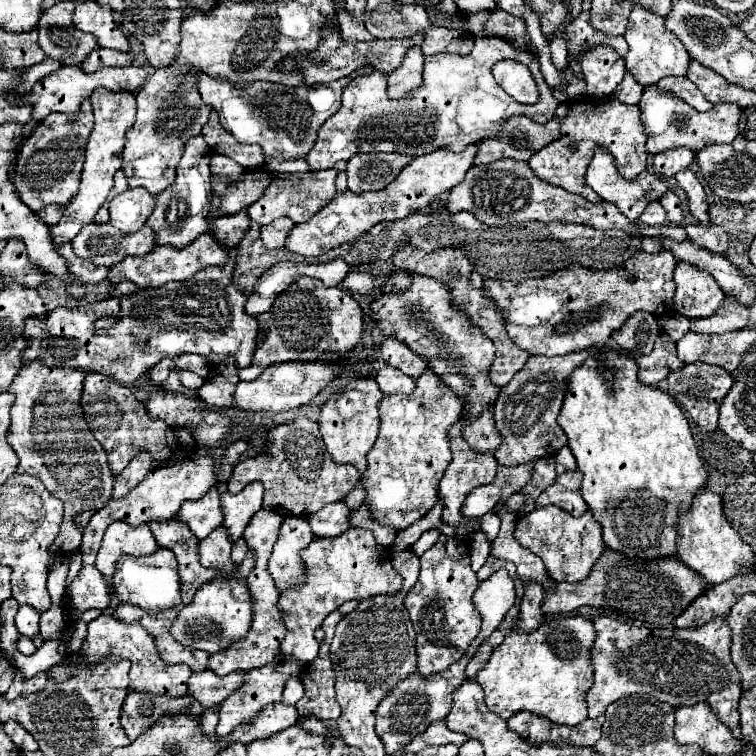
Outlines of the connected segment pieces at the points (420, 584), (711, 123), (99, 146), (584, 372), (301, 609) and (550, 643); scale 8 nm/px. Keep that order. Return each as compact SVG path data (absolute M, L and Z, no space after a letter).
M440 536L438 542L420 556L420 576L412 590L406 594L404 606L408 608L414 630L418 634L416 656L418 672L422 676L444 672L478 636L482 618L472 604L472 594L478 584L480 580L470 568L470 550L456 538Z
M658 84L644 86L638 108L644 130L648 134L646 150L650 154L658 154L676 146L688 146L694 152L698 152L708 144L730 144L738 136L738 120L742 114L742 110L732 104L716 104L708 112L696 112L682 98L672 96L666 90L658 88Z
M96 88L90 96L92 108L94 108L94 130L90 132L88 144L86 144L86 160L82 168L80 178L80 190L72 198L72 202L64 208L64 214L58 224L50 228L52 244L58 248L66 242L72 242L72 238L90 222L94 222L94 214L98 208L106 202L108 192L114 186L114 174L120 170L122 164L122 148L124 148L124 134L134 122L136 114L136 100L132 92L110 92Z
M608 354L608 362L604 364L616 370L612 388L608 388L606 380L598 374L596 358L590 358L584 366L576 368L576 374L572 374L564 406L558 414L558 424L564 428L568 446L580 472L584 474L582 496L594 518L600 522L604 544L612 552L644 560L676 558L678 518L692 508L694 496L698 490L706 488L708 482L708 474L692 438L688 420L668 394L656 386L644 386L638 382L636 362L632 362L632 358Z
M350 528L334 538L316 538L302 554L306 564L306 582L298 590L280 594L280 610L284 610L284 624L288 628L280 650L292 656L300 666L312 664L318 656L316 628L324 618L346 600L364 600L378 594L396 594L404 578L392 568L388 548L380 546L370 530Z
M548 618L532 632L508 632L504 642L492 652L484 670L476 674L484 694L486 706L500 718L510 718L520 710L528 710L540 716L550 718L556 724L576 726L584 722L586 716L586 690L592 686L592 664L590 664L590 648L596 638L592 630L592 622L586 618Z

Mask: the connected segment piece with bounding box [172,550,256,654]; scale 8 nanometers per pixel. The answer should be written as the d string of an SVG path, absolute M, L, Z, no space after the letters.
M248 550L244 562L238 564L234 574L226 578L214 578L198 588L198 592L194 594L194 600L178 612L178 618L172 624L172 636L180 644L188 648L206 650L208 654L216 654L220 650L226 650L230 644L246 638L254 616L254 602L246 586L246 578L254 566L254 558L256 558L256 552Z

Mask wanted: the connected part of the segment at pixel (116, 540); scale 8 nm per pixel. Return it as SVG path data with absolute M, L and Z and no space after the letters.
M116 520L112 522L102 538L102 546L96 556L96 568L100 574L110 578L114 574L114 566L122 554L152 554L158 550L156 540L152 538L152 532L146 524L130 526L128 522Z

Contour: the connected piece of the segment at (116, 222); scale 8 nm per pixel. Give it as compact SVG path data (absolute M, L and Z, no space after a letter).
M128 188L110 202L110 224L132 234L140 230L154 210L154 196L144 188Z

